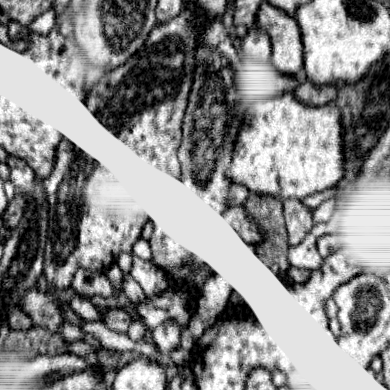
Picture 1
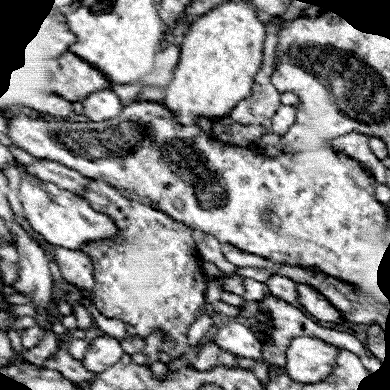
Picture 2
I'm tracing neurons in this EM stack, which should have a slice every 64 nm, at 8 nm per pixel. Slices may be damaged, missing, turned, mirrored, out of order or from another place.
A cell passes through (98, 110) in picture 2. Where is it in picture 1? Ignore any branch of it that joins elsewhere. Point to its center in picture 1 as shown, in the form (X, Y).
(256, 45)

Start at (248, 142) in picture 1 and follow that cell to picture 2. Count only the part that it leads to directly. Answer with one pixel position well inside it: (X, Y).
(221, 56)

